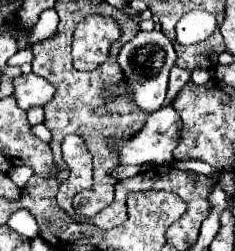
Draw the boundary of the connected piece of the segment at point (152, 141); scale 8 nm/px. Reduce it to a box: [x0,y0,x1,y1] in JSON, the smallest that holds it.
[115,103,181,165]

